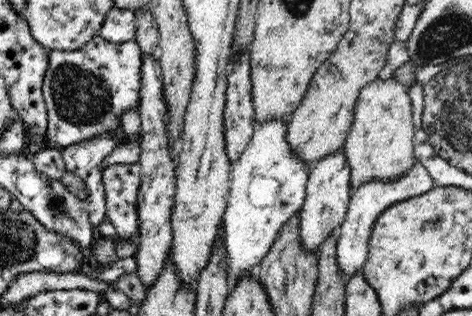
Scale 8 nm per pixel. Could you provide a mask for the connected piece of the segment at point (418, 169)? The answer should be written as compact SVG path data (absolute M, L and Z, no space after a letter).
M414 161L405 175L397 177L396 180L365 181L360 187L353 189L344 221L342 221L338 229L339 240L336 253L338 255L339 270L342 271L344 280L347 281L356 271L363 269L369 253L372 227L374 227L378 216L392 204L422 195L434 187L429 171L420 162Z

